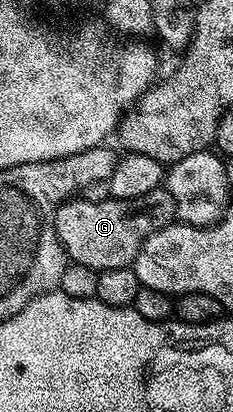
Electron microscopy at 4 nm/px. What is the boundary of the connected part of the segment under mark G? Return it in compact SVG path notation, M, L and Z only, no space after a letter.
M166 187L155 189L146 195L135 197L129 201L117 201L115 199L107 199L108 201L96 200L100 199L63 201L56 209L54 227L64 248L64 254L67 255L71 264L90 267L97 271L127 269L135 262L138 251L142 251L146 239L150 239L150 235L154 235L154 231L165 229L167 225L173 224L177 220L174 195L170 195L170 191Z

